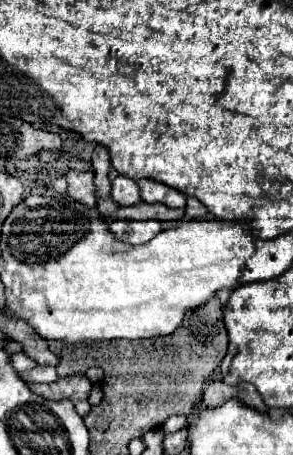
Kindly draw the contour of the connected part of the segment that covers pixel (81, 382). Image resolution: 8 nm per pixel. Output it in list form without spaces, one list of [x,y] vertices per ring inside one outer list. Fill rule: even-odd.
[[[67,376],[67,378],[59,378],[53,384],[29,384],[29,386],[47,400],[69,398],[75,404],[79,416],[85,416],[91,408],[87,398],[93,384],[85,376]]]

